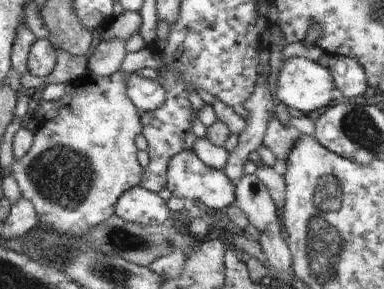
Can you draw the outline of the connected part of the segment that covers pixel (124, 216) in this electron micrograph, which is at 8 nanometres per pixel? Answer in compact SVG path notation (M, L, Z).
M139 186L129 188L117 199L116 216L127 223L148 226L164 223L173 213L157 193Z

